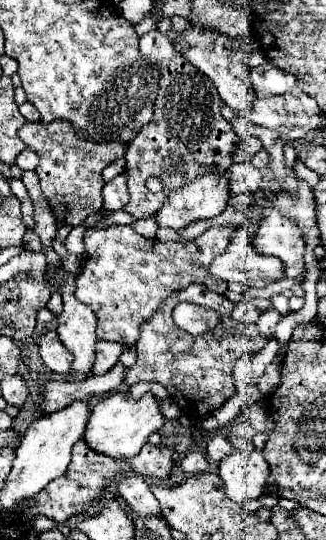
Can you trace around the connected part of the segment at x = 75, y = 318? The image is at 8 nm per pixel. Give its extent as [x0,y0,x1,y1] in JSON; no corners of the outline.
[57,281,97,375]

